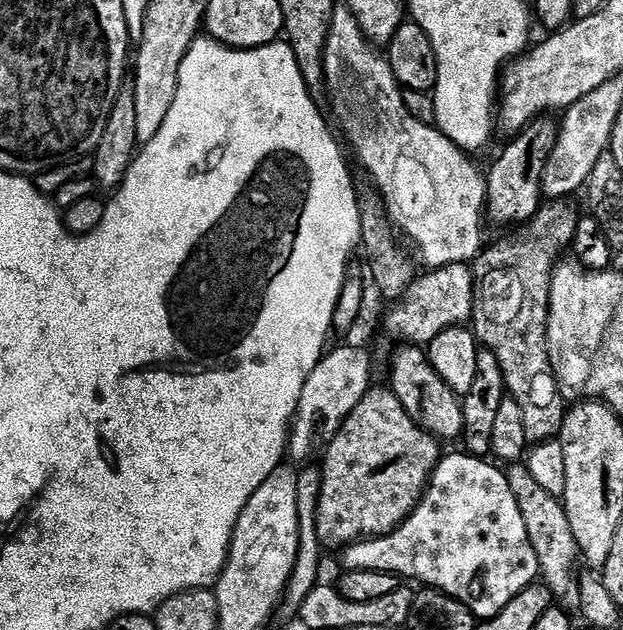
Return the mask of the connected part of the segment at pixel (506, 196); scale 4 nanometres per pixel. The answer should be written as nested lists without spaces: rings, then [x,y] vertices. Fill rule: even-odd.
[[[540,123],[530,124],[519,133],[504,150],[500,158],[487,173],[488,195],[486,214],[498,224],[512,220],[530,220],[540,209],[542,197],[540,168],[536,166],[536,150],[542,146],[542,128]],[[540,200],[540,201],[539,201]]]

